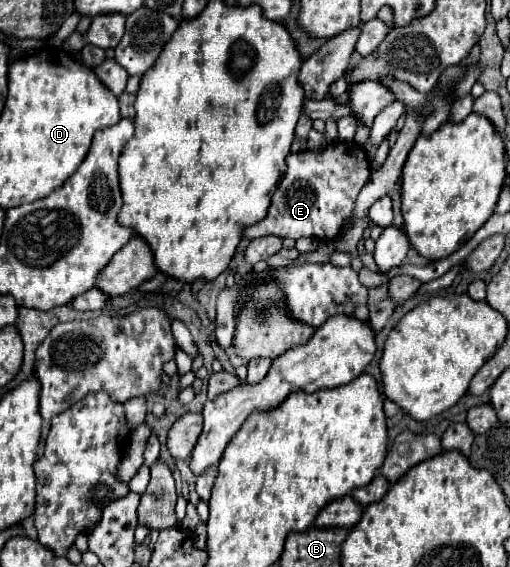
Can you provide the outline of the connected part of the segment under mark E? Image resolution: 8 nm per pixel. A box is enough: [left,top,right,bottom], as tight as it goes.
[243,143,369,241]

